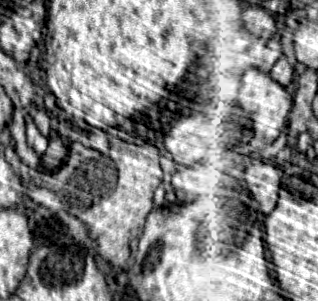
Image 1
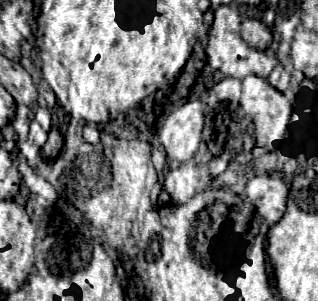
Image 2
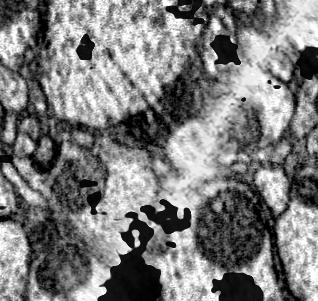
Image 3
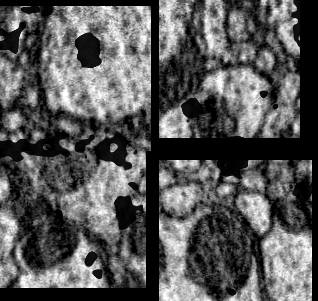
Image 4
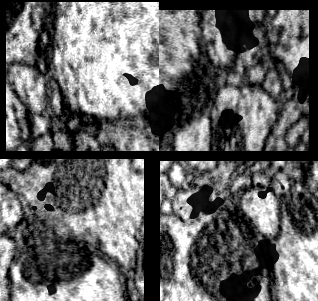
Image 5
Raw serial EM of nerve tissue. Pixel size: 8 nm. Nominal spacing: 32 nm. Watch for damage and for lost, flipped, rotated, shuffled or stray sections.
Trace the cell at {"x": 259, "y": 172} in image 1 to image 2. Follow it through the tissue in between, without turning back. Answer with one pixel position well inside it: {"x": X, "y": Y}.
{"x": 269, "y": 192}

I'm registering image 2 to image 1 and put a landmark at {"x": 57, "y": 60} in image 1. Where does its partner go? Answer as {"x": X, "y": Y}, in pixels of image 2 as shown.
{"x": 53, "y": 57}

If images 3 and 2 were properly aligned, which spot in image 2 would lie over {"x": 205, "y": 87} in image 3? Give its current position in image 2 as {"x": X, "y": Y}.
{"x": 209, "y": 75}

